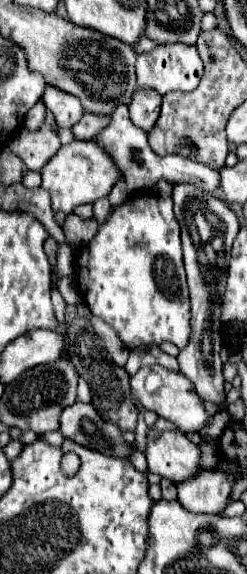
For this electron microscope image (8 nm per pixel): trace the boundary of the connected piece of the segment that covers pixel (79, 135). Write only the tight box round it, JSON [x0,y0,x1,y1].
[72,113,106,141]

